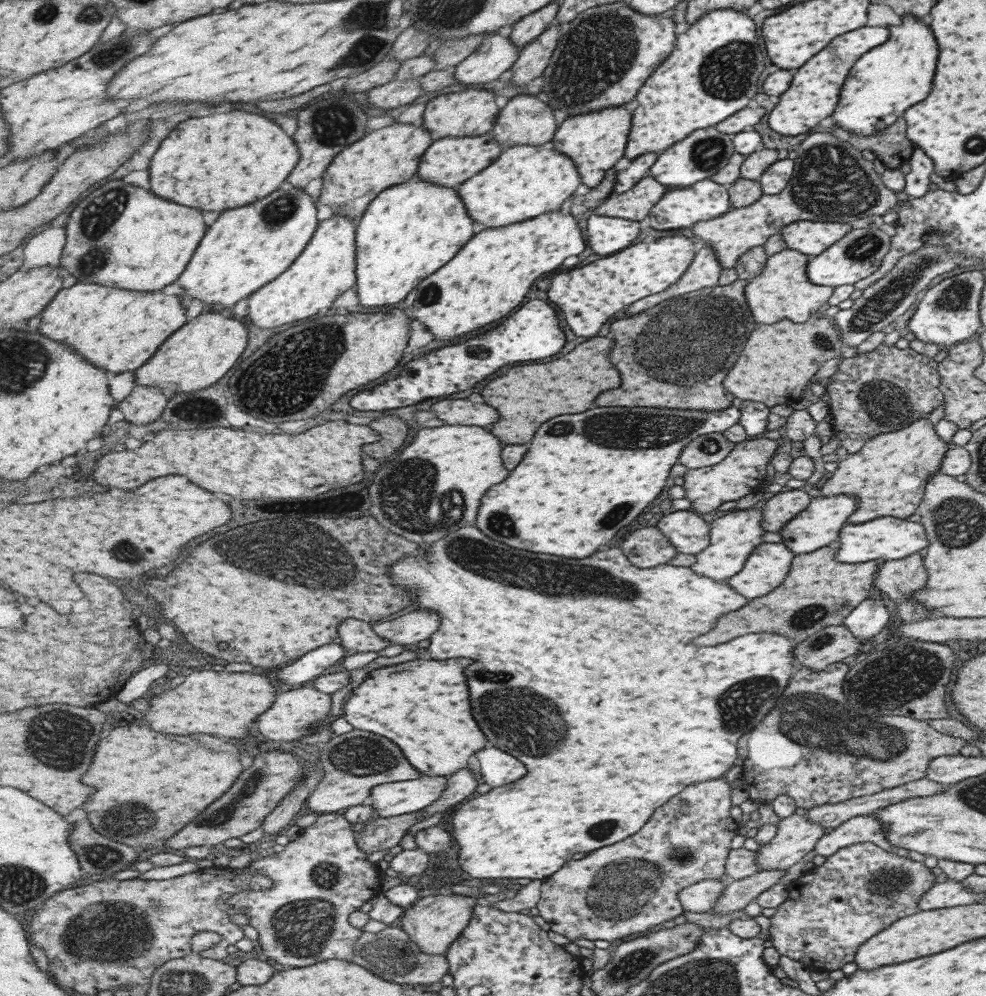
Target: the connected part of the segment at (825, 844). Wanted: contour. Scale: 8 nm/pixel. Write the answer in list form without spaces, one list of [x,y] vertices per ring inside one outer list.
[[[873,814],[853,816],[834,829],[825,830],[824,835],[816,840],[814,851],[826,857],[840,848],[863,842],[871,842],[890,851],[891,844],[882,833],[882,822]]]

